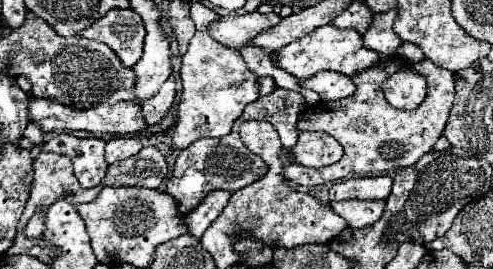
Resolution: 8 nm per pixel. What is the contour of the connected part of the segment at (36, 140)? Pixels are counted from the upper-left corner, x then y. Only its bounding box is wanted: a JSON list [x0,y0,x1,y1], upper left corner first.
[21,121,45,149]

